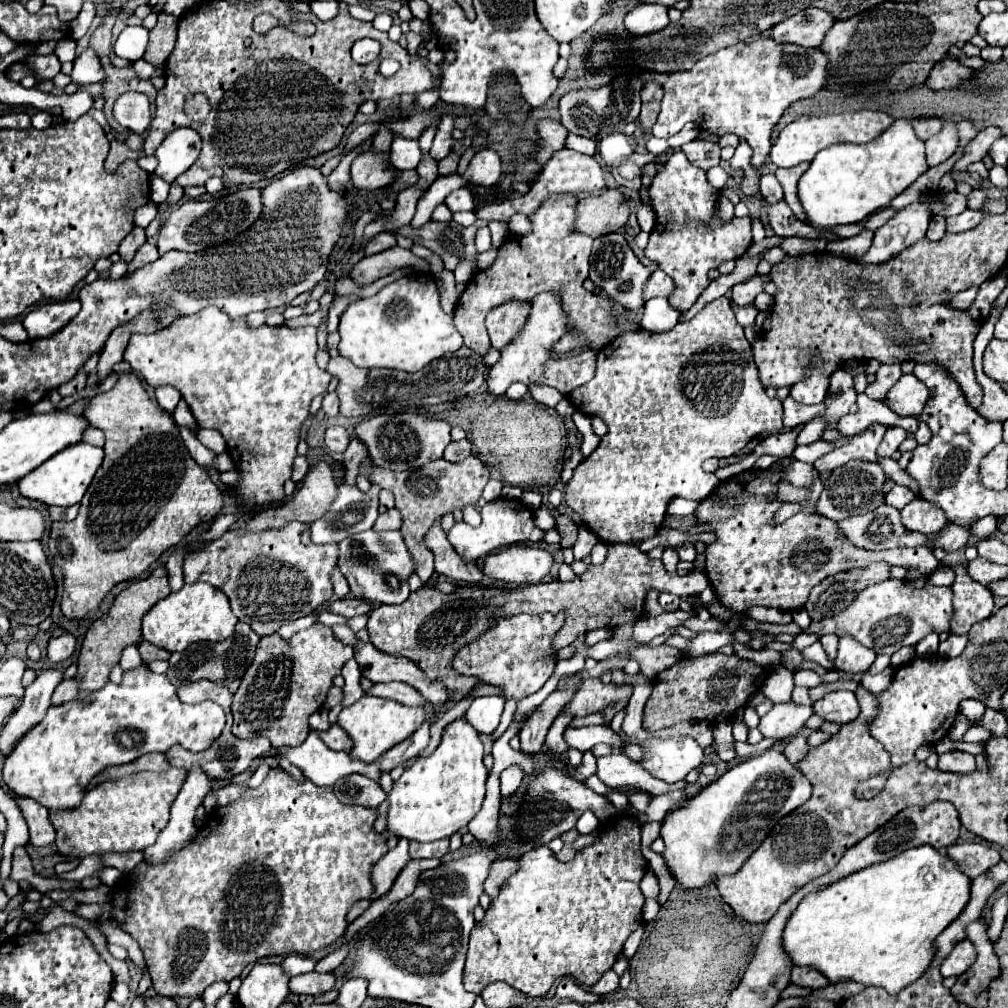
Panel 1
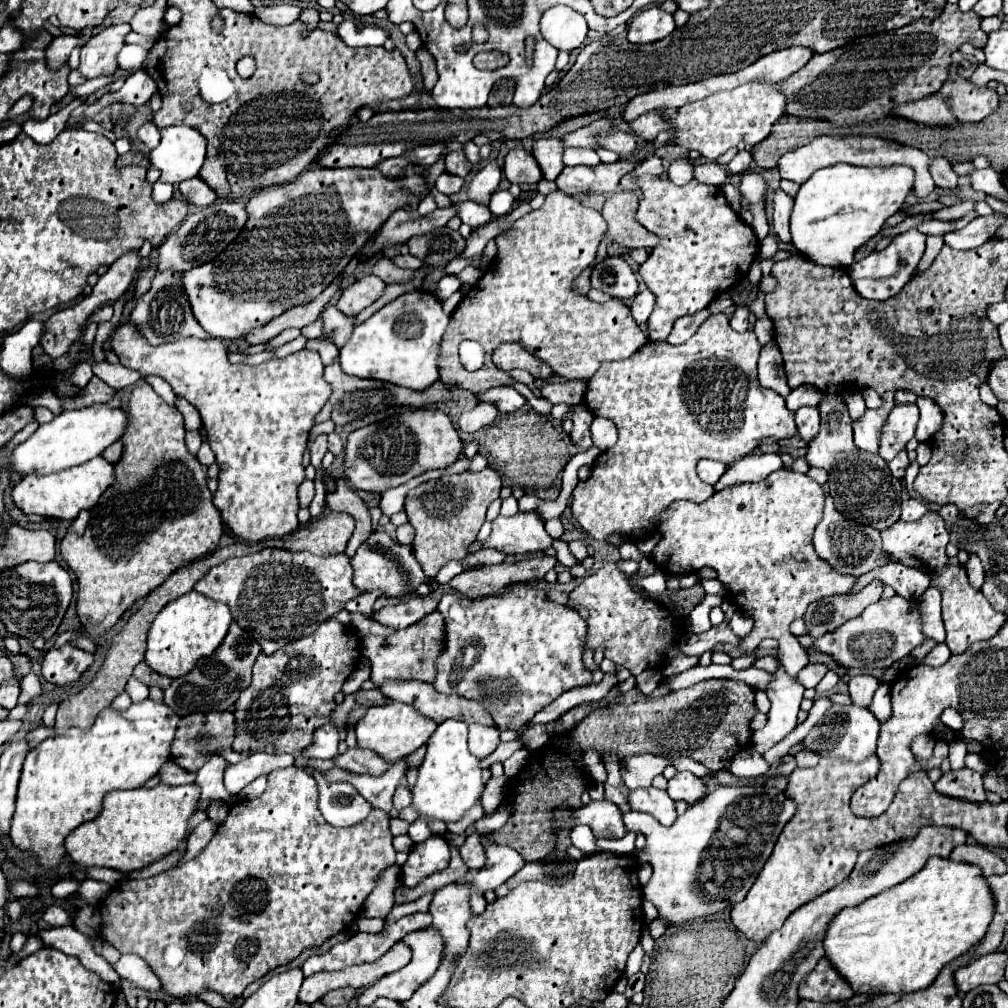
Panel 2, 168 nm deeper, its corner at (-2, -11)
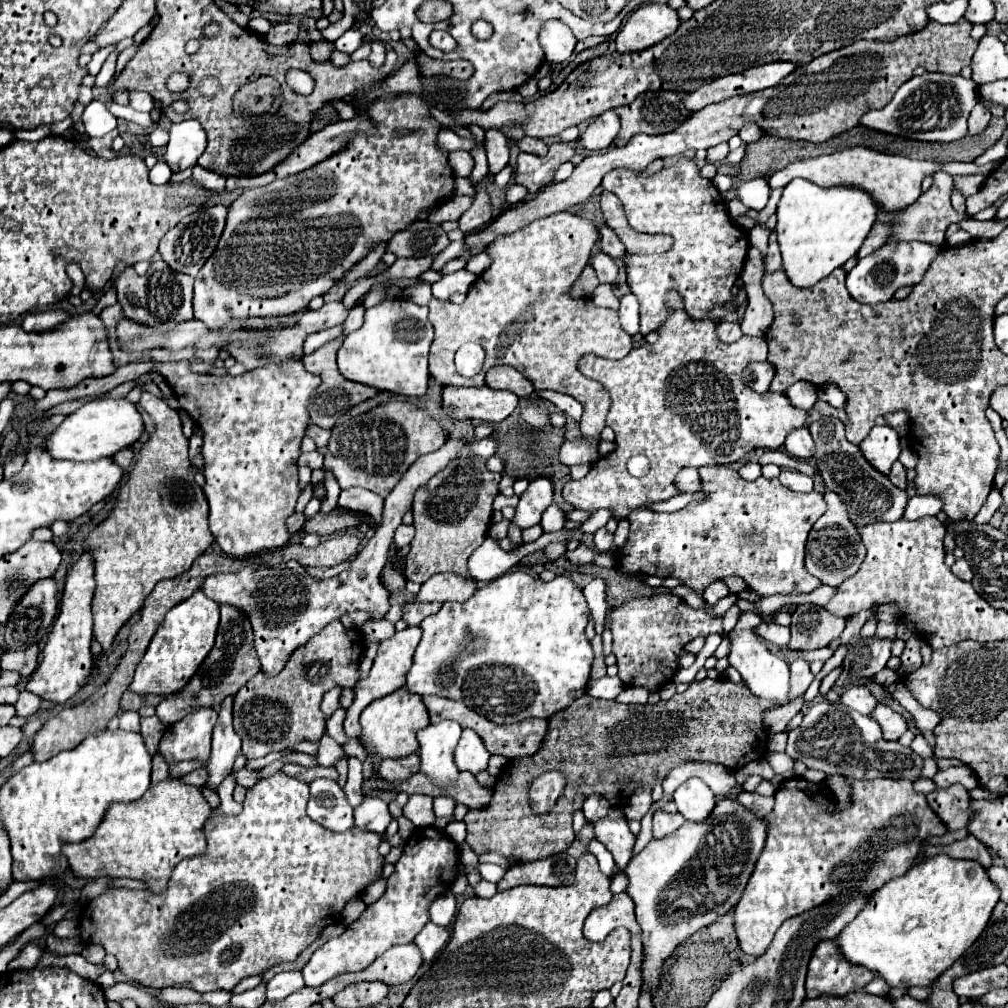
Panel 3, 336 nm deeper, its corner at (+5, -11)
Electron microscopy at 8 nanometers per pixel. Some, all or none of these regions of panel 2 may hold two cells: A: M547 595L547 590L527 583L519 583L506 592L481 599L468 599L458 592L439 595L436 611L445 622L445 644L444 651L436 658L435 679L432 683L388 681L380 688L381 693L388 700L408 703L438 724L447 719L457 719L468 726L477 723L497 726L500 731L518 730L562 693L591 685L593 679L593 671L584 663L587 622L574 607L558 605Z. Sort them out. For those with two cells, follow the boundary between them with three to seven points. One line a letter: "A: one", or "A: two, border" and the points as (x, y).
A: two, border (431, 683), (438, 692), (454, 693), (464, 698), (476, 700), (487, 711), (496, 725)

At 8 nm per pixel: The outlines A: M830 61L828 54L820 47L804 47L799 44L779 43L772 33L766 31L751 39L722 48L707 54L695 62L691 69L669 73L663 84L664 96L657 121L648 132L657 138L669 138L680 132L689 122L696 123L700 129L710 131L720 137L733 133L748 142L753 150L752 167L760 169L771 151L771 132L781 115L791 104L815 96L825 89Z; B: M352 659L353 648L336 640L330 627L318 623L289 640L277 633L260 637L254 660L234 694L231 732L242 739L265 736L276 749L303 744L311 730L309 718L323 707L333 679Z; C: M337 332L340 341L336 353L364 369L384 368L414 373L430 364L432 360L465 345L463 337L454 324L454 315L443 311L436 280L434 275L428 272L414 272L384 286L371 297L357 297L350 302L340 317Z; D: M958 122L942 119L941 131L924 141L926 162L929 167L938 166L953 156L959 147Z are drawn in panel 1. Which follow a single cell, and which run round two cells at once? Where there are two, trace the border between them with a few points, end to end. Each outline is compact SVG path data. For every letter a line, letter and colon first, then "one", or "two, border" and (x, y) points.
A: one
B: one
C: one
D: one

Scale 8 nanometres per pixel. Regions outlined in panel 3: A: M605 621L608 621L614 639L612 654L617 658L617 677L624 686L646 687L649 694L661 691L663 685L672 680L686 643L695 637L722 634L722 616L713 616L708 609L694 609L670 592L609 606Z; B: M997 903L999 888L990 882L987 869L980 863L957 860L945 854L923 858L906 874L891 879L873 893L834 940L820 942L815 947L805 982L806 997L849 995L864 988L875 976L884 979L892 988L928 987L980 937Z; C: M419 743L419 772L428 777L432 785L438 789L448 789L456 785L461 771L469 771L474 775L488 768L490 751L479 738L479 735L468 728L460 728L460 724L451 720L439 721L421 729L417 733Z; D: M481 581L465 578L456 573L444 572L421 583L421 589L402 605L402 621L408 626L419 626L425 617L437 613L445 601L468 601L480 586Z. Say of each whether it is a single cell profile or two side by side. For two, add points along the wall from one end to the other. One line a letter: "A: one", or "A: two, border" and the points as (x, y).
A: one
B: two, border (834, 940), (838, 952), (847, 961), (852, 965), (861, 966), (874, 976)
C: two, border (463, 728), (453, 753), (453, 761), (460, 771)
D: two, border (412, 600), (438, 601), (441, 603)

